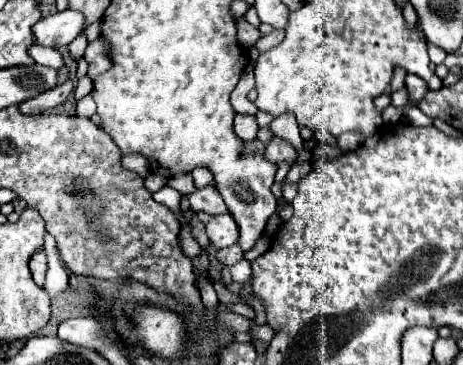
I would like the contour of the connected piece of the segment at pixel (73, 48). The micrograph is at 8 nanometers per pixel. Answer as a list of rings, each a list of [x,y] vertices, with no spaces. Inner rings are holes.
[[[83,33],[76,37],[69,45],[69,51],[72,57],[77,61],[78,58],[81,58],[85,52],[85,49],[88,45],[88,40],[86,35]]]

